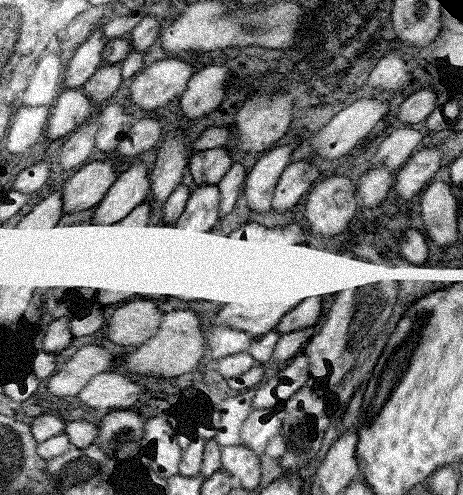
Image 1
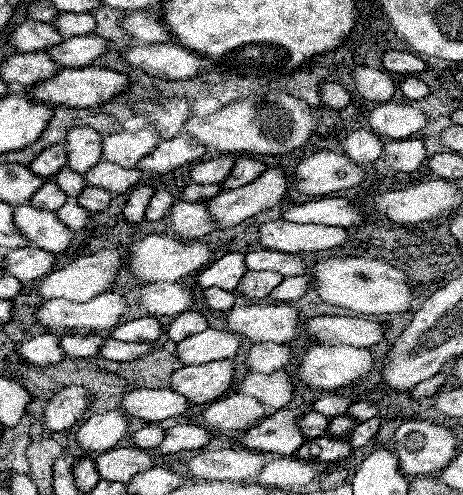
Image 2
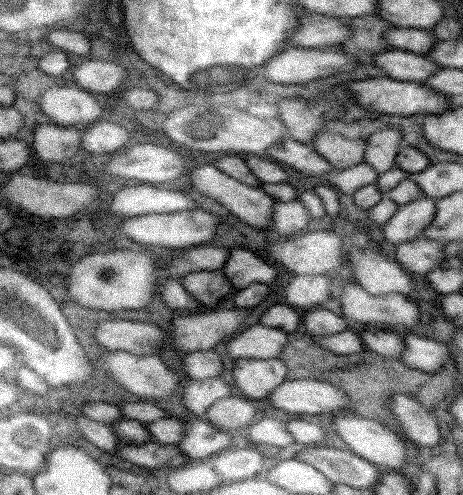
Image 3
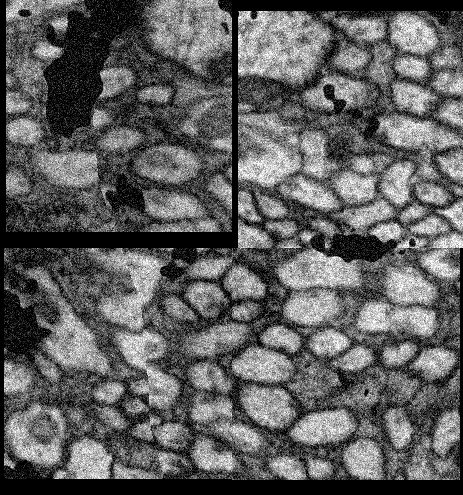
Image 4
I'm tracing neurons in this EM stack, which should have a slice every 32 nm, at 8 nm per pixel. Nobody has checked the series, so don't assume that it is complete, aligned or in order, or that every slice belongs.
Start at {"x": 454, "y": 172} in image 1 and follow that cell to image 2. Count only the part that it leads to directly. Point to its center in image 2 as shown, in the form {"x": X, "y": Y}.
{"x": 415, "y": 89}

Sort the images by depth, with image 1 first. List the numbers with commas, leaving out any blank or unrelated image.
1, 4, 3, 2

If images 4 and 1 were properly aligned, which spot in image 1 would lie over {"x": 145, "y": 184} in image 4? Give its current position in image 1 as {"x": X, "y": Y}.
{"x": 325, "y": 171}

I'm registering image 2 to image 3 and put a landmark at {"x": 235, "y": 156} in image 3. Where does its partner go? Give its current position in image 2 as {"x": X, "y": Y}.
{"x": 240, "y": 158}

